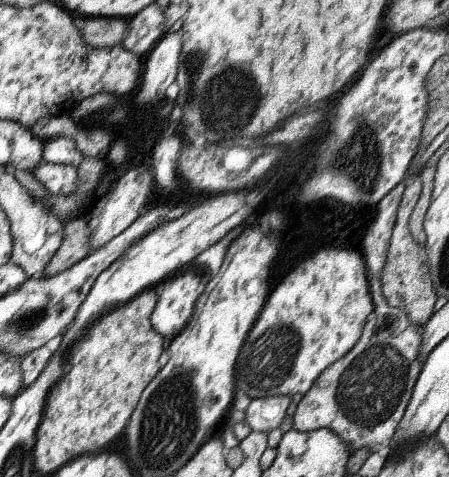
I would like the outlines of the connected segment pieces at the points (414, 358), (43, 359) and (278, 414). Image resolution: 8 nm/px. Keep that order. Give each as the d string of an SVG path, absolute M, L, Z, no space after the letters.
M367 270L369 289L373 298L374 310L364 323L358 342L333 365L323 370L320 378L304 393L293 416L293 427L300 432L328 429L349 444L349 449L366 447L381 456L390 452L396 426L409 405L416 379L421 371L420 346L425 325L416 326L408 320L405 310L391 307L381 291L381 282Z
M58 335L56 338L51 338L43 347L33 350L24 356L20 363L22 390L27 389L37 381L38 376L46 368L62 341L63 336Z
M282 395L252 399L245 410L245 422L253 431L266 431L268 434L280 425L290 401L289 396Z

